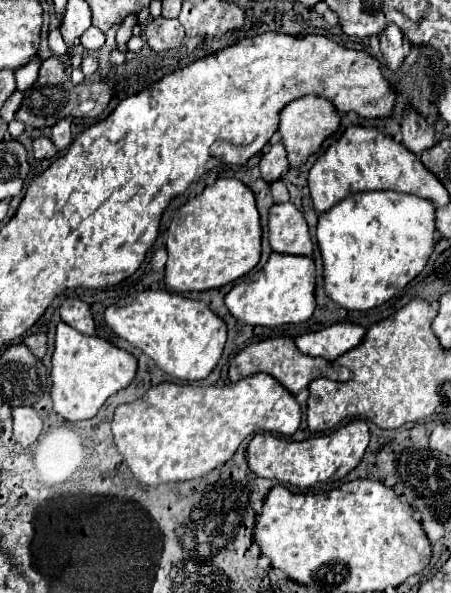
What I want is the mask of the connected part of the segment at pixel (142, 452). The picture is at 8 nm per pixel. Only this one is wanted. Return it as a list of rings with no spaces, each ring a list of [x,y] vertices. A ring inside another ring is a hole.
[[[253,374],[229,386],[161,382],[135,402],[115,410],[113,434],[135,480],[143,486],[201,478],[233,458],[239,444],[259,430],[291,436],[301,424],[301,406],[269,374]]]

